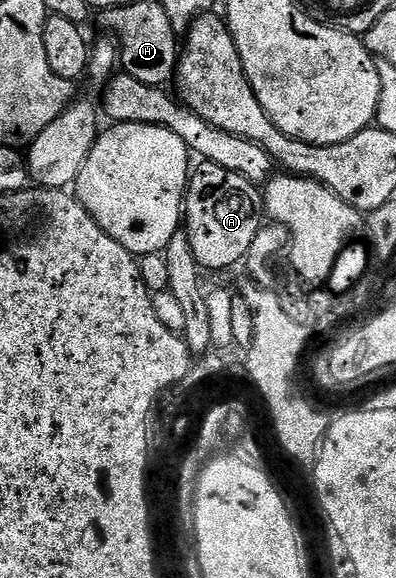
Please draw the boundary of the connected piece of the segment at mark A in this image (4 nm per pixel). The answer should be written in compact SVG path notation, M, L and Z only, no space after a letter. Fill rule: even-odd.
M202 162L191 173L184 199L184 229L203 271L230 270L245 259L264 226L264 194L244 176Z

